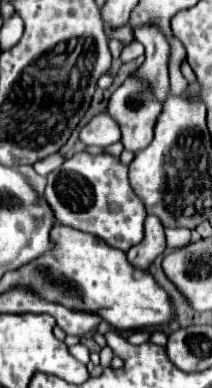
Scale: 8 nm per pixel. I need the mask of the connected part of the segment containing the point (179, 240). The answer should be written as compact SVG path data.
M167 228L165 234L167 234L167 250L183 248L191 240L191 232L185 228Z

